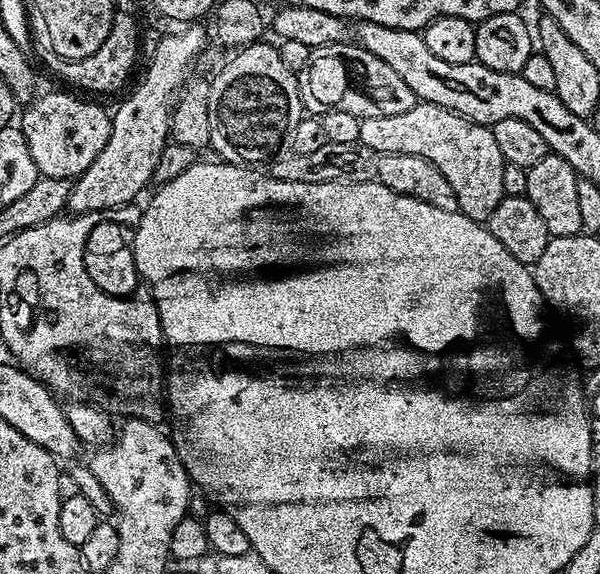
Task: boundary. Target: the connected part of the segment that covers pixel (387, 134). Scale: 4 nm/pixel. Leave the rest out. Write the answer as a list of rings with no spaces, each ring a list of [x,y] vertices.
[[[418,101],[411,112],[402,112],[400,116],[362,118],[359,136],[360,141],[367,144],[367,148],[375,148],[377,154],[414,154],[431,160],[431,164],[443,172],[447,184],[451,184],[457,209],[477,222],[484,223],[506,197],[503,168],[507,163],[503,152],[499,152],[492,129],[467,120],[454,110]]]

